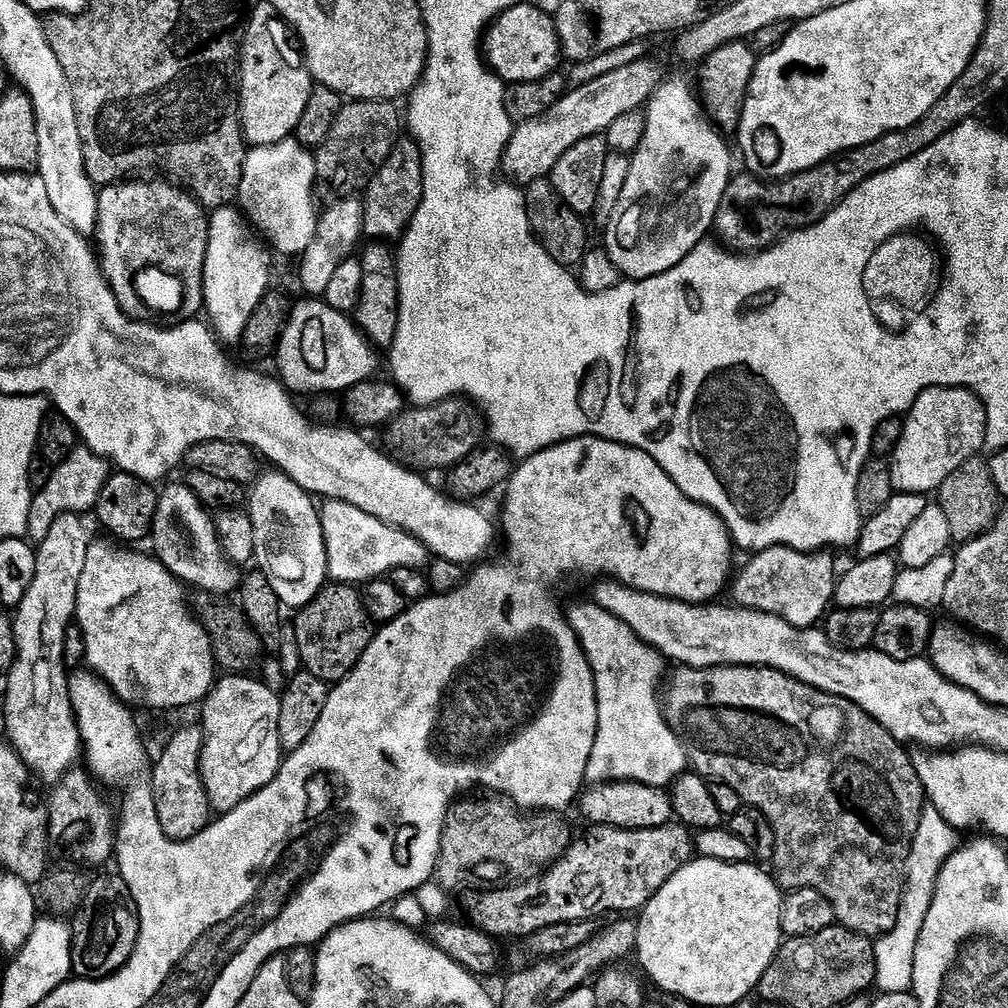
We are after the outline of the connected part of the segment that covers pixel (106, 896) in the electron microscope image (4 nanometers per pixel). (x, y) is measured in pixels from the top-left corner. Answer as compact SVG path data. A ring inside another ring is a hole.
M119 874L100 876L96 881L93 879L89 883L82 907L94 913L91 942L85 953L72 954L72 970L84 982L106 980L121 972L134 954L140 933L140 915L130 894L130 886L126 886Z

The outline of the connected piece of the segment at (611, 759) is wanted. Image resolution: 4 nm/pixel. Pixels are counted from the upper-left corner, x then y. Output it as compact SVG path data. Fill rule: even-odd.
M595 602L587 603L574 605L566 612L566 619L580 641L596 683L598 730L590 760L596 760L600 768L592 764L592 776L596 776L596 786L604 784L600 776L608 776L608 772L616 772L616 782L640 776L637 783L643 784L644 776L664 772L664 768L660 768L664 756L672 760L672 756L680 756L684 749L679 738L668 729L658 692L656 696L656 687L666 676L666 660L655 648L638 639L617 616L611 616ZM644 760L648 760L648 764L644 764Z

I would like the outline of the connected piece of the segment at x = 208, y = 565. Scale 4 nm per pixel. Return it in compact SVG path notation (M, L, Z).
M187 483L172 484L165 492L161 491L158 496L158 510L152 523L150 533L151 543L156 543L155 555L160 563L165 564L173 576L185 585L202 592L213 592L216 596L227 597L239 589L242 576L234 567L228 555L224 552L224 546L220 543L220 536L216 533L216 522L213 513L204 507L204 503L190 491Z

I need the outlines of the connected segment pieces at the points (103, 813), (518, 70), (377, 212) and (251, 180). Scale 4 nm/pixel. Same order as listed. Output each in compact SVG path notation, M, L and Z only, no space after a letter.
M73 767L55 785L48 809L48 839L51 847L80 864L104 864L113 859L116 850L118 816L104 801L97 781L83 767Z
M517 2L514 7L501 12L487 29L486 60L491 71L509 85L543 81L562 64L555 19L532 4Z
M401 139L397 143L390 158L369 181L362 196L363 235L376 242L399 241L408 231L424 197L424 158L420 155L419 147L411 139L408 140Z
M289 138L270 146L253 147L244 159L238 204L251 227L269 245L272 243L284 256L296 258L309 251L316 240L321 213L312 197L315 184L316 157L299 140Z

